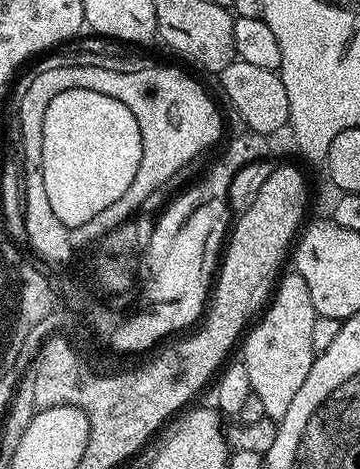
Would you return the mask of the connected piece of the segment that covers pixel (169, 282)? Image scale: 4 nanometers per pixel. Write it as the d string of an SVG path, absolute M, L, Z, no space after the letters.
M229 140L225 142L221 153L226 161L215 160L211 169L191 189L184 190L163 211L142 253L146 266L150 266L150 275L147 277L146 294L141 296L141 300L150 307L160 305L163 301L182 301L195 321L203 316L207 307L212 278L228 237L227 226L232 221L229 187L233 176L245 166L242 161L246 162L246 157L238 157L238 161L230 157L230 153L242 153L242 149L234 149Z

